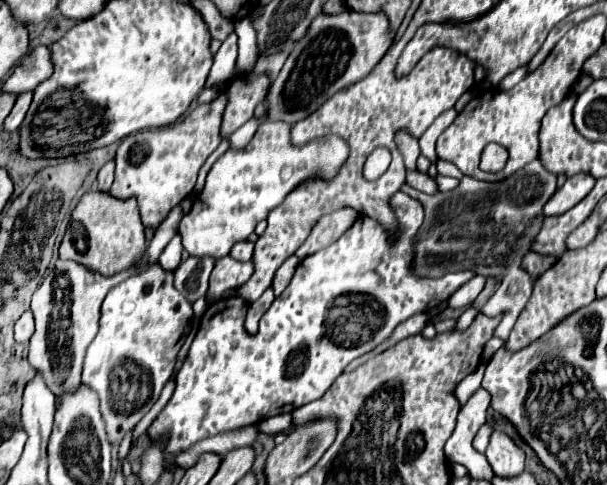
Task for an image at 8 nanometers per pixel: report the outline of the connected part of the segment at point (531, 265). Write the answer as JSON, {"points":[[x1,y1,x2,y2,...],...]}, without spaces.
{"points":[[529,251,529,253,525,253,525,257,523,257,521,269,527,271,527,273,531,275,531,279,537,279,541,273,545,273,545,269,549,269,549,265,537,265,537,253]]}

